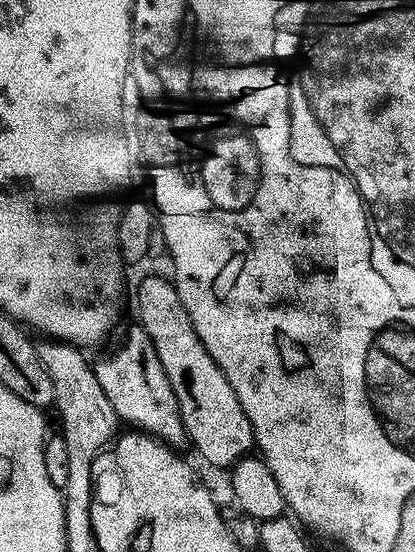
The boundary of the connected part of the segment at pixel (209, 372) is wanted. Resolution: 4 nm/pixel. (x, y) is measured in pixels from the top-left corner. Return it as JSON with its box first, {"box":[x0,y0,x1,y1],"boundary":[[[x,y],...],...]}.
{"box":[138,277,255,472],"boundary":[[[169,277],[166,278],[146,278],[138,286],[138,318],[142,330],[148,332],[148,340],[152,340],[152,344],[156,350],[156,356],[160,358],[160,364],[164,366],[164,372],[168,376],[168,380],[172,384],[172,392],[176,392],[176,400],[178,401],[179,412],[182,414],[182,424],[186,429],[186,437],[189,445],[198,449],[198,454],[210,466],[219,466],[223,472],[229,471],[241,459],[247,457],[255,449],[254,429],[248,420],[248,416],[244,412],[244,408],[240,408],[240,400],[236,400],[236,392],[232,392],[232,384],[228,384],[228,376],[224,376],[224,372],[220,372],[220,368],[216,364],[216,360],[212,360],[212,356],[208,352],[208,348],[204,348],[204,344],[200,340],[200,336],[196,332],[196,328],[192,324],[192,320],[188,316],[188,312],[184,308],[184,304],[178,295],[178,289],[174,286],[173,281]]]}

